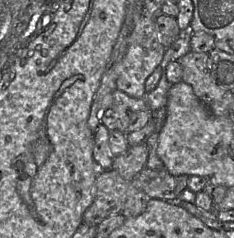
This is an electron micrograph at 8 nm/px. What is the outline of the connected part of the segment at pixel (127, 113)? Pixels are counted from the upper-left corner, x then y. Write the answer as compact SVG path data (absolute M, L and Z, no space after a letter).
M119 89L112 96L113 102L102 111L100 120L109 131L119 130L127 134L127 128L136 119L136 114L149 109L146 98L133 98Z

